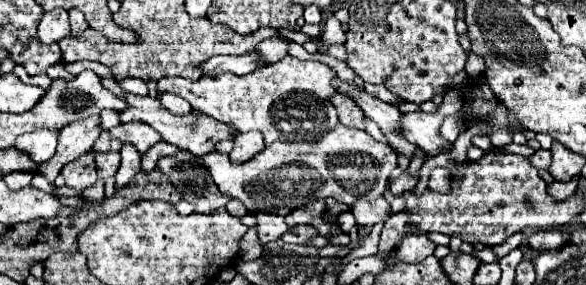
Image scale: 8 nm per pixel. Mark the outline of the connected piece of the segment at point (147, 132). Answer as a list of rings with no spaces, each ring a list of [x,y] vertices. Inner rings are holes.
[[[131,121],[131,123],[125,123],[125,125],[117,125],[109,133],[113,133],[115,139],[119,139],[123,143],[133,143],[139,153],[145,153],[155,143],[163,141],[161,135],[157,135],[157,131],[153,127],[149,127],[147,123],[141,123],[141,121]]]

